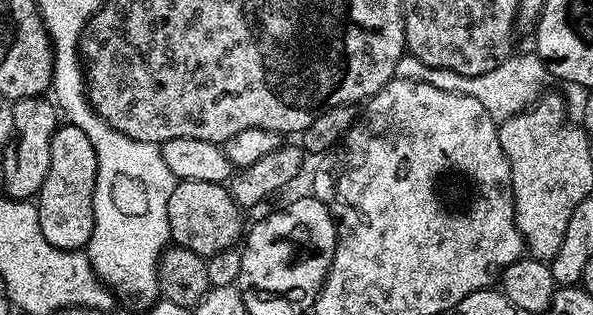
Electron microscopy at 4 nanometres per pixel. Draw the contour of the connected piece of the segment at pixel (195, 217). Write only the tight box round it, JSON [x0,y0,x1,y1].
[167,180,243,258]

